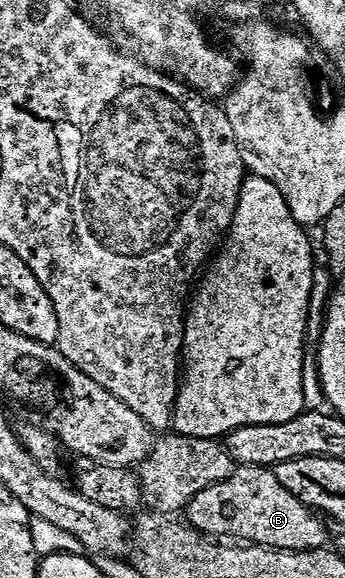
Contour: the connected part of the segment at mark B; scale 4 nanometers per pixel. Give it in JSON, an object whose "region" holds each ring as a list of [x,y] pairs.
{"region":[[[239,467],[224,482],[200,490],[188,505],[189,512],[190,527],[215,538],[293,552],[325,548],[328,544],[328,528],[317,520],[319,517],[310,507],[296,498],[296,494],[280,486],[280,478],[269,468]]]}

